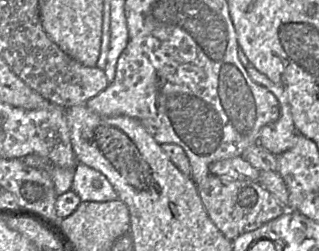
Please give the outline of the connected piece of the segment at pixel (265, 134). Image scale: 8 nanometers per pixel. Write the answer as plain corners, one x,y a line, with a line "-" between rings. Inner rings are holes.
250,62
247,67
246,71
251,79
270,91
279,102
278,118
274,122
265,125
261,129
258,138
258,143
262,147
278,157
293,146
297,136
291,106
281,87
278,87
266,75
259,72

